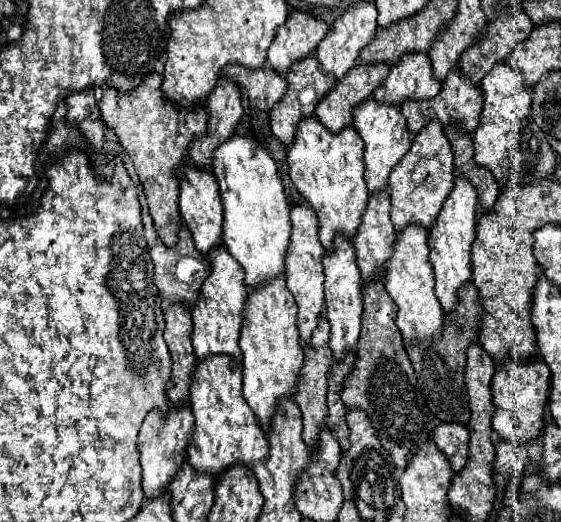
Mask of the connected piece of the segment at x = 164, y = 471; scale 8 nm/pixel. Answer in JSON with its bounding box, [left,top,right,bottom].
[138,406,194,496]

